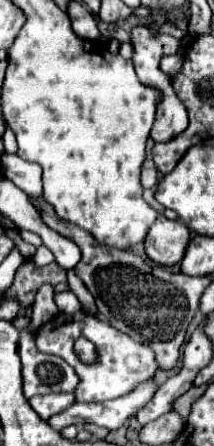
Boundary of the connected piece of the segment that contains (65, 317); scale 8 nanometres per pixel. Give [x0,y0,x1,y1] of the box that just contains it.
[34,310,158,402]

